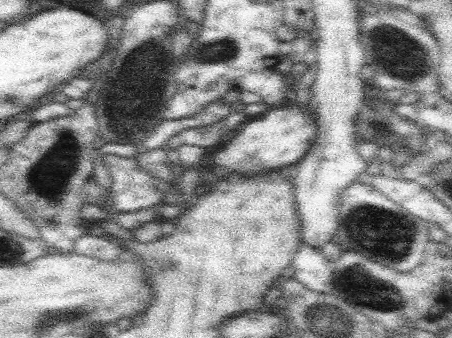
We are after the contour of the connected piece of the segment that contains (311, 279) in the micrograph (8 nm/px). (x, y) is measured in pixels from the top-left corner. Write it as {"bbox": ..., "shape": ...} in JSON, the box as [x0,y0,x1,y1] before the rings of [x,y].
{"bbox":[290,243,336,293],"shape":[[[301,243],[290,267],[295,271],[294,278],[299,280],[306,288],[317,293],[335,293],[333,276],[336,270],[336,263],[332,263],[327,259],[322,248]]]}

